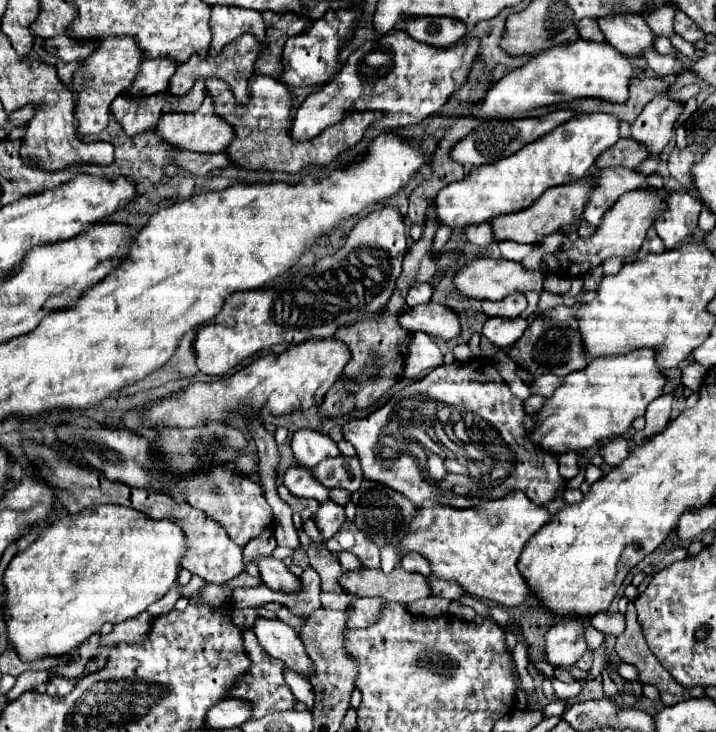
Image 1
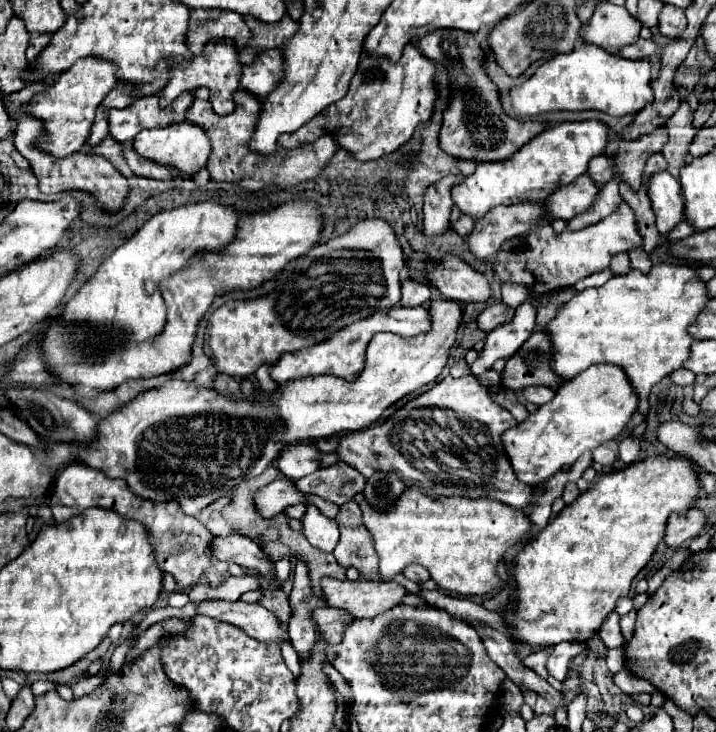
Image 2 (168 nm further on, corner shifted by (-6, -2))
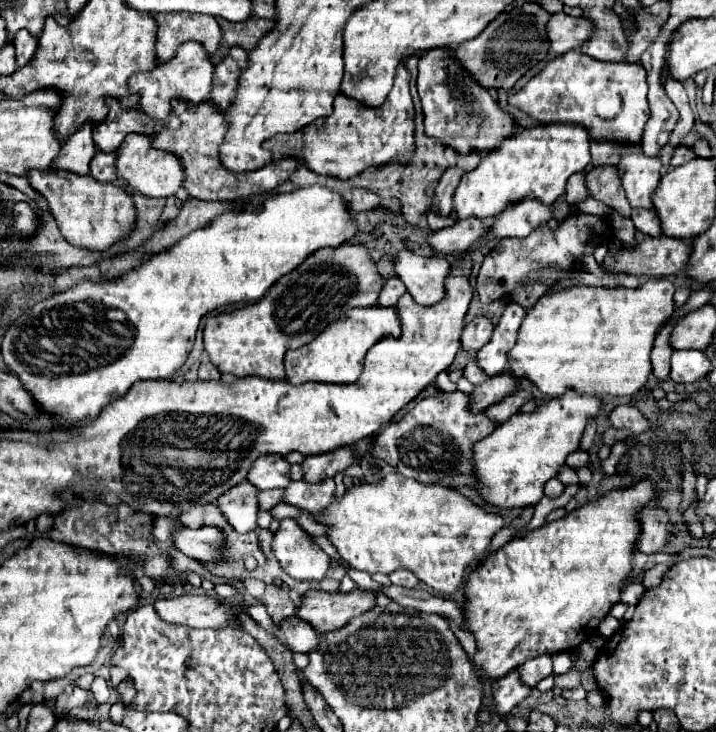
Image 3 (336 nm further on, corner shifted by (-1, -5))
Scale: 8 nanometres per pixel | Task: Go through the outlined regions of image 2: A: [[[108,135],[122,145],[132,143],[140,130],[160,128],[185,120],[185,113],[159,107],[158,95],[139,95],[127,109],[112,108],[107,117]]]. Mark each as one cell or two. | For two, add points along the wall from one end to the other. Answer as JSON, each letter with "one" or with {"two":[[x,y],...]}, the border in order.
{"A":"one"}

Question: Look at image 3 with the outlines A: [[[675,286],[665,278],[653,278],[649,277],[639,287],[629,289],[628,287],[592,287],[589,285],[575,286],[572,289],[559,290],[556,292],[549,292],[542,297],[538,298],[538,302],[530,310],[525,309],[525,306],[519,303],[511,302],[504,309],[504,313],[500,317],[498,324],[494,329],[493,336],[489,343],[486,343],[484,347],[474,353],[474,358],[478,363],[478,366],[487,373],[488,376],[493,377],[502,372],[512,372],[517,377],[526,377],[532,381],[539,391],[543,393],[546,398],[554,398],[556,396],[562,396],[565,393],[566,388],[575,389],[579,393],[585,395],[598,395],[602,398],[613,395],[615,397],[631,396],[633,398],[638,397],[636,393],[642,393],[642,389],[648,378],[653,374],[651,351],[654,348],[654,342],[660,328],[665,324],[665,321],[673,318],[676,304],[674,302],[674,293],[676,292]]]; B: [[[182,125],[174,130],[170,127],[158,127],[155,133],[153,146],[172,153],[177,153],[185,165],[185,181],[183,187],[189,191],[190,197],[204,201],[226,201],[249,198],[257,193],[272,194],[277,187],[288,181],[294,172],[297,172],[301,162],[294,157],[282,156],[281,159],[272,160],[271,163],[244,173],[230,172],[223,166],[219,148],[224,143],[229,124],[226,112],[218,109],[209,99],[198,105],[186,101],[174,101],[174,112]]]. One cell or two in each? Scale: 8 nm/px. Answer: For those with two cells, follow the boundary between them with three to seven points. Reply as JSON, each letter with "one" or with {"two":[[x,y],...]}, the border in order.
{"A":{"two":[[527,310],[519,326],[515,344],[508,352],[508,370]]},"B":"one"}

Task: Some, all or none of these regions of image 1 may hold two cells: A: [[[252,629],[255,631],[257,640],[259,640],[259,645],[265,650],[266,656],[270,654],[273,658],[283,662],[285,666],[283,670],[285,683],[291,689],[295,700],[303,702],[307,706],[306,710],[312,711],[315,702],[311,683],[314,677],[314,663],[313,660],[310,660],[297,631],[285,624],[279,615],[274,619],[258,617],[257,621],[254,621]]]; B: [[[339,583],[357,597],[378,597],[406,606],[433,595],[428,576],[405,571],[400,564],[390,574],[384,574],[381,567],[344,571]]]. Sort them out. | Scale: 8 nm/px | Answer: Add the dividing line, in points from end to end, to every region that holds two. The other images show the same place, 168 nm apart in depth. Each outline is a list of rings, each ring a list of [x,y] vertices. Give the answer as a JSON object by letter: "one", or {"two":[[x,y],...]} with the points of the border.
{"A":{"two":[[285,667],[298,673],[310,682]]},"B":"one"}

